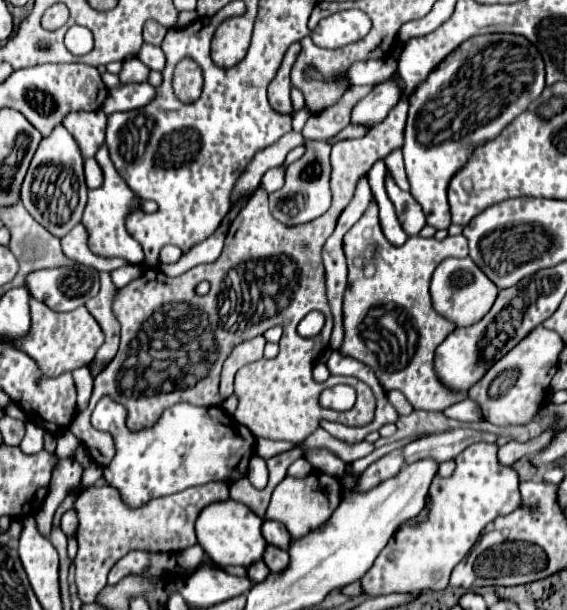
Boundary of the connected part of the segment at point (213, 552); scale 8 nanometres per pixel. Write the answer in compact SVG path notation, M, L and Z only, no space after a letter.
M234 500L214 502L214 504L206 506L196 520L198 544L204 548L204 552L218 566L244 566L244 568L248 568L250 564L262 560L264 550L268 546L262 536L262 524L264 524L264 520L240 502L234 502Z

